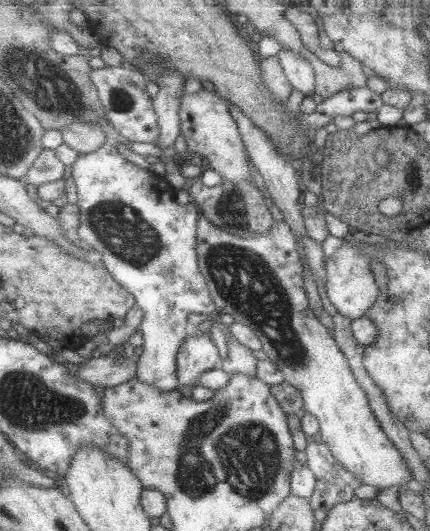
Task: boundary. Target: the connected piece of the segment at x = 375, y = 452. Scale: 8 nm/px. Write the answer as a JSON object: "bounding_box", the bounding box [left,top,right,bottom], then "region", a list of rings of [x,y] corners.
{"bounding_box":[196,214,412,492],"region":[[[200,214],[196,251],[199,253],[200,270],[207,277],[208,289],[216,302],[216,312],[229,313],[236,321],[255,331],[264,353],[283,372],[284,381],[301,392],[306,413],[317,418],[323,443],[329,445],[329,450],[342,467],[361,479],[364,485],[378,488],[379,492],[393,486],[405,488],[412,479],[410,468],[382,431],[365,390],[357,383],[334,336],[319,322],[309,306],[304,288],[303,263],[296,241],[293,231],[284,221],[276,222],[267,233],[241,237],[221,230]]]}

